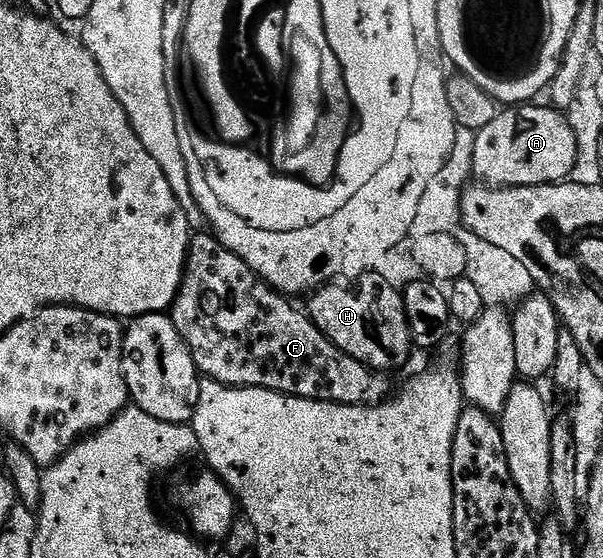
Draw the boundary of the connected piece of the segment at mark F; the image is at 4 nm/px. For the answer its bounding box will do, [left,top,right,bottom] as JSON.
[169,230,393,406]

